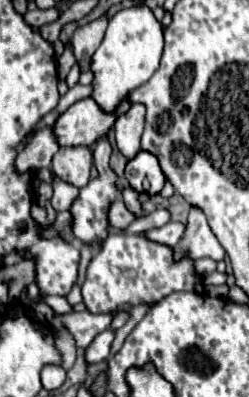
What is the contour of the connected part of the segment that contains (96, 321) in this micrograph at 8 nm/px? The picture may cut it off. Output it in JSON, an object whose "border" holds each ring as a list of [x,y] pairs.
{"border":[[[88,310],[70,312],[70,314],[56,314],[50,320],[50,326],[56,332],[60,332],[62,328],[68,330],[76,340],[76,346],[86,348],[94,340],[96,334],[104,332],[110,326],[112,316],[114,314],[90,314]]]}

